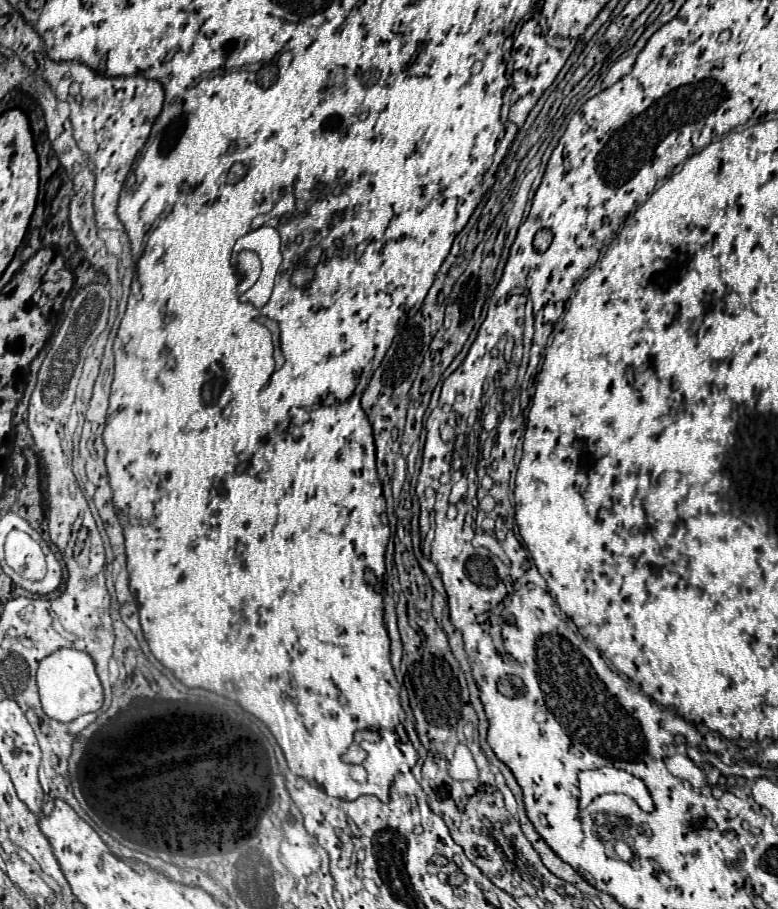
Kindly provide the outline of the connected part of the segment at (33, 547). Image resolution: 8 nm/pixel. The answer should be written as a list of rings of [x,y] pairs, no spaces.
[[[11,531],[5,541],[7,565],[25,579],[39,581],[45,577],[45,555],[37,541],[23,531]]]

